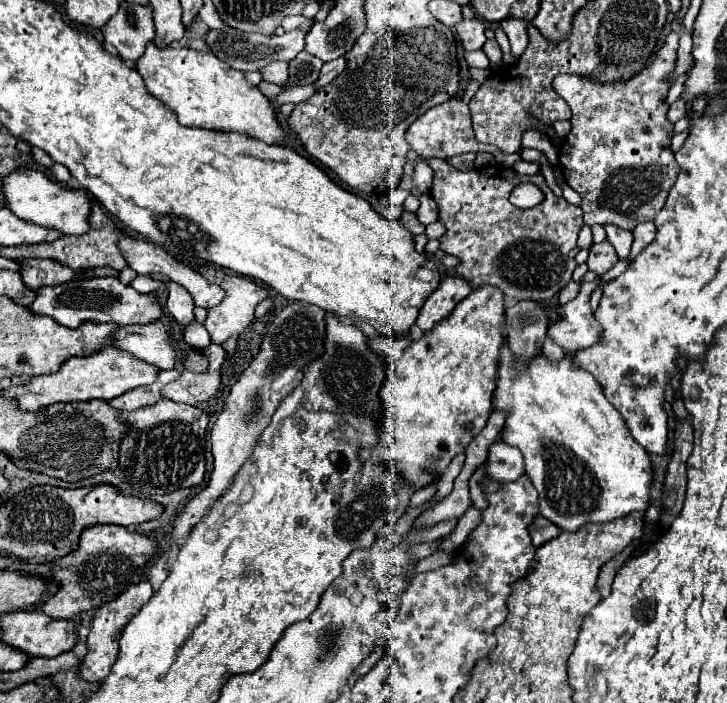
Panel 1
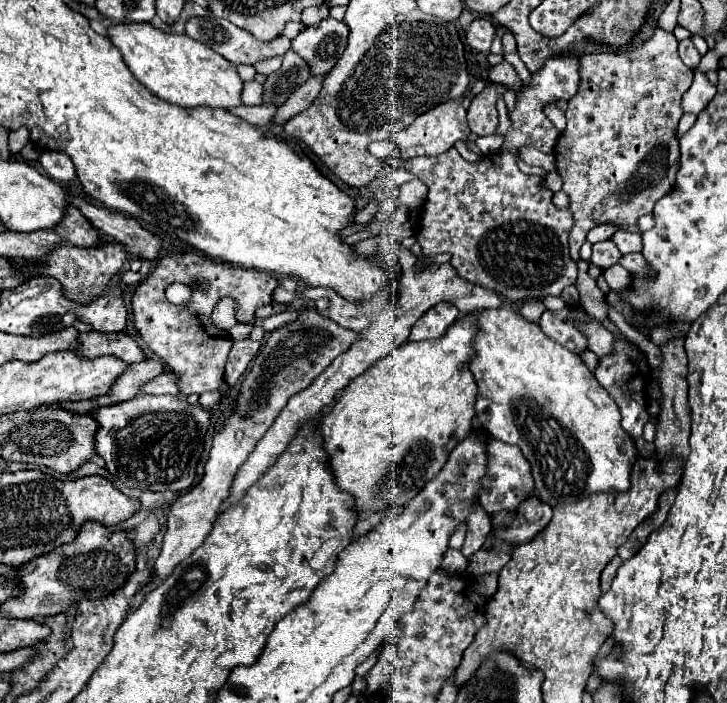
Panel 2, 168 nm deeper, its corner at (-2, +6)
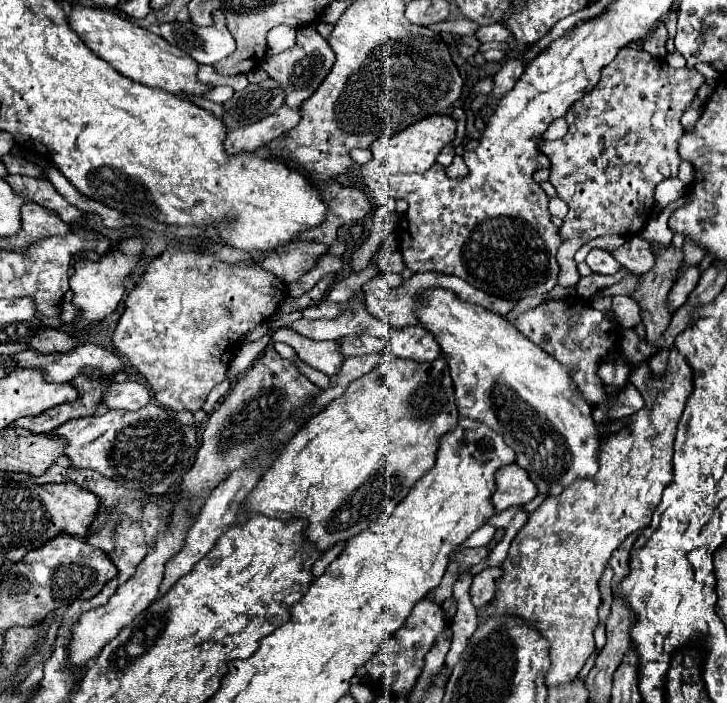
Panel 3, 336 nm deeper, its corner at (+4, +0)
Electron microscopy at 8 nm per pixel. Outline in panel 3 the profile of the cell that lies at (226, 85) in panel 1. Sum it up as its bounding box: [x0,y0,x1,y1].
[68,5,214,97]

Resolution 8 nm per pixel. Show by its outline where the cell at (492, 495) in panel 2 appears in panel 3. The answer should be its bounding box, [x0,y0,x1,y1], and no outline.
[492,463,536,513]

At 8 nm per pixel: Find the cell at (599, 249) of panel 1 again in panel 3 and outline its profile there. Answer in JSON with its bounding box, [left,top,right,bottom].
[586,249,620,275]

